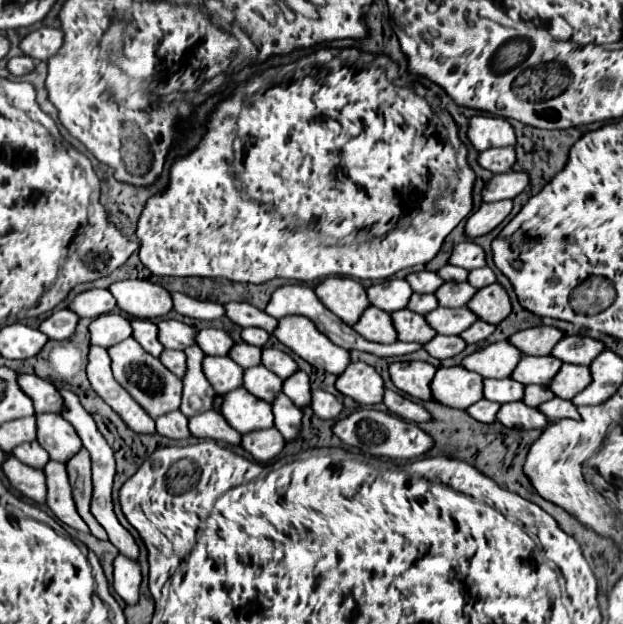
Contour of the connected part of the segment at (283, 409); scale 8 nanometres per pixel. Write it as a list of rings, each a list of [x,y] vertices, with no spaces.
[[[279,395],[279,399],[275,399],[273,415],[275,415],[275,427],[287,441],[299,437],[303,429],[303,413],[299,407],[291,403],[291,399],[287,399],[287,395]]]

